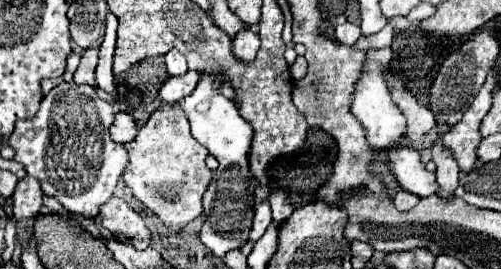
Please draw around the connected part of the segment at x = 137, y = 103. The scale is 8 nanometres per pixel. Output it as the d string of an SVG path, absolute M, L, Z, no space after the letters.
M163 56L145 58L131 66L117 80L117 102L119 108L133 116L137 126L143 126L149 116L163 104L157 90L169 74L163 64Z

